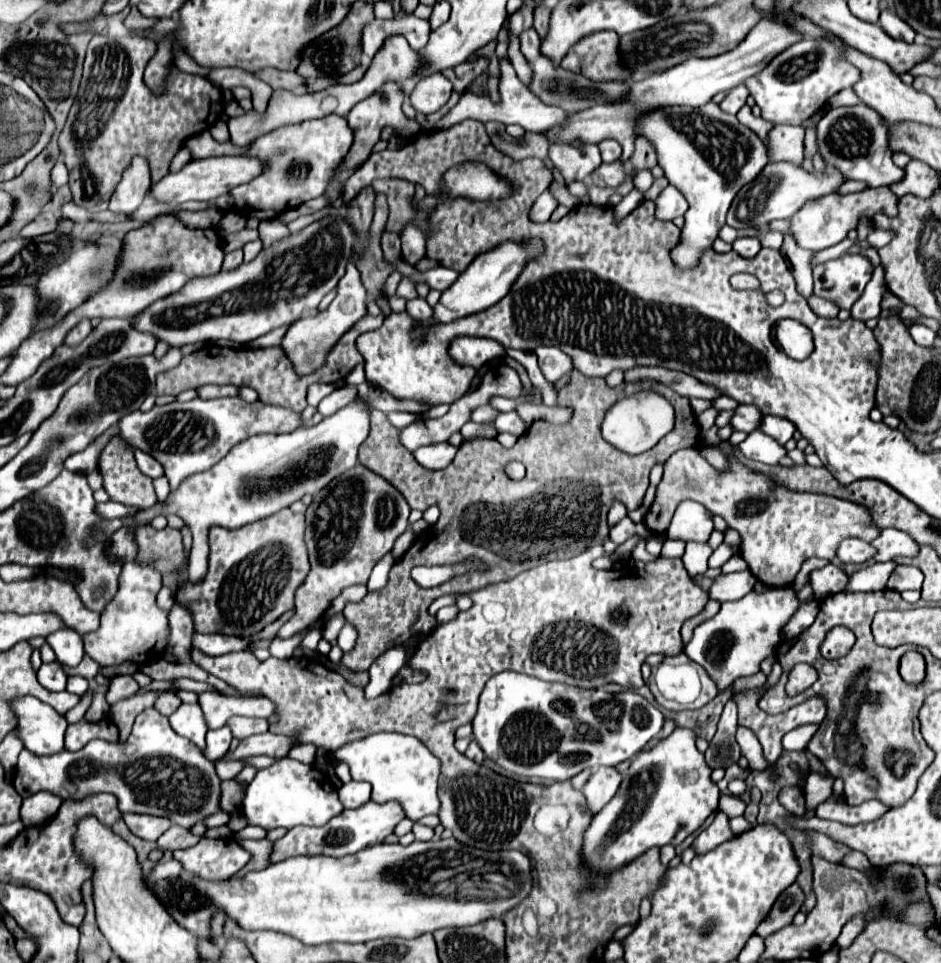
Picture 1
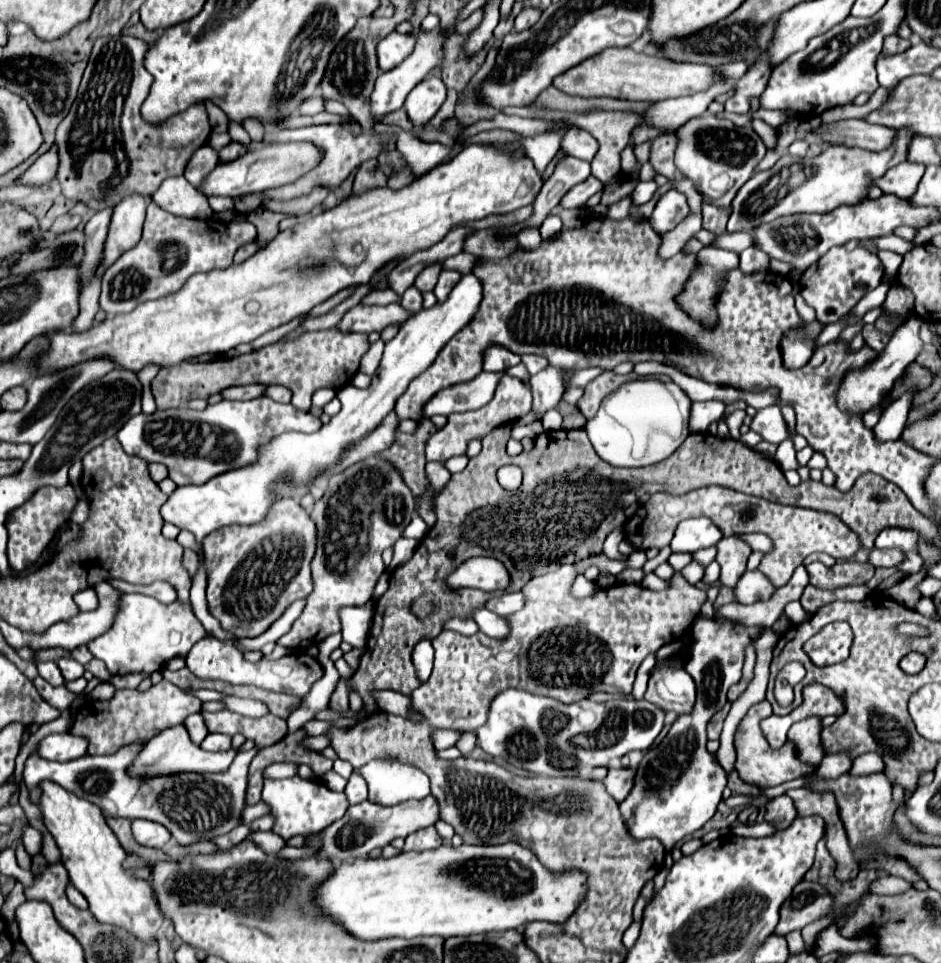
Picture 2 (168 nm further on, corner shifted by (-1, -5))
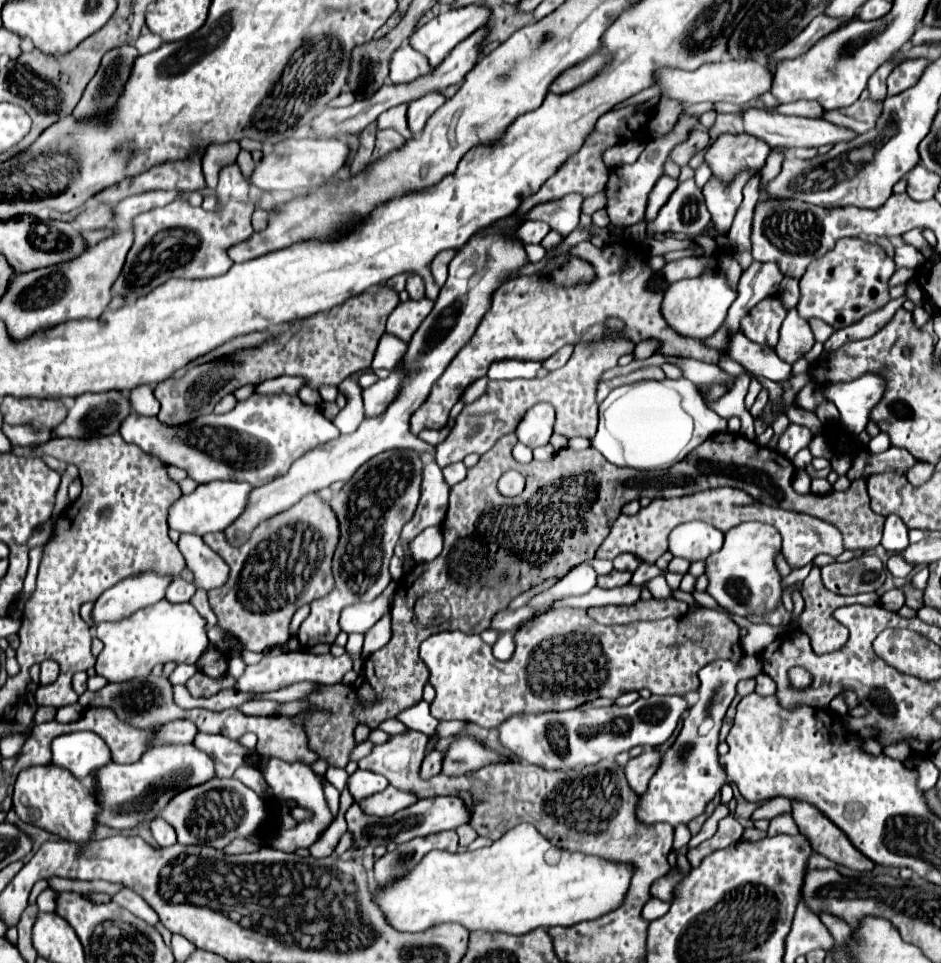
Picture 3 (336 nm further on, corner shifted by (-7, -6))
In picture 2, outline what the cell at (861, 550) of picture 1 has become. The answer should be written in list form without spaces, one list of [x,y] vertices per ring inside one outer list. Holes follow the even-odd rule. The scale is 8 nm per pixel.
[[[872,549],[870,551],[870,563],[874,567],[896,567],[900,561],[904,561],[902,549]]]

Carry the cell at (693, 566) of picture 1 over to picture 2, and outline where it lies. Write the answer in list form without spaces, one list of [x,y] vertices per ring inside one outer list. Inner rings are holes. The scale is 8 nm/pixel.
[[[692,561],[692,563],[688,563],[680,573],[682,573],[682,577],[684,577],[688,583],[696,585],[696,583],[702,579],[702,575],[704,575],[704,567],[698,565],[696,561]]]

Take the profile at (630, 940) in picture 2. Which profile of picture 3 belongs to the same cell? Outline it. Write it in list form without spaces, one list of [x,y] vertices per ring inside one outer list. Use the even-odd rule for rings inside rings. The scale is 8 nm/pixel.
[[[650,898],[650,900],[646,902],[644,910],[642,910],[642,918],[648,920],[648,922],[652,922],[652,920],[664,916],[668,910],[670,910],[670,902],[660,900],[660,898]]]

